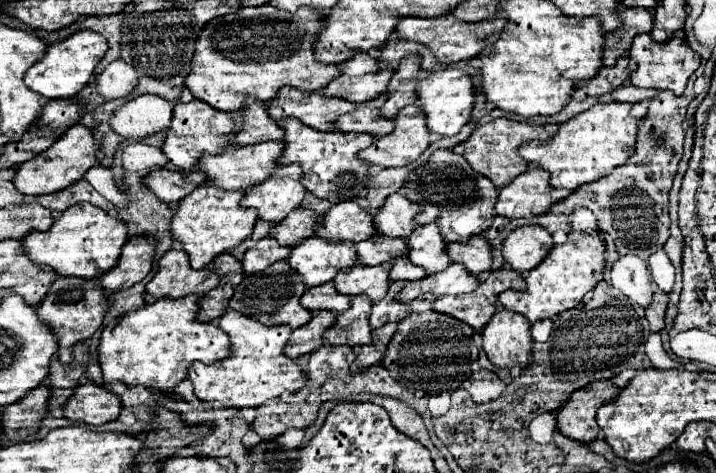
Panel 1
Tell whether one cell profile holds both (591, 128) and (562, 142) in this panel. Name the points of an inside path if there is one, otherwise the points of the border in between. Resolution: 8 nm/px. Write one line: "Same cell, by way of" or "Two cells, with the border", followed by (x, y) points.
Same cell, by way of (577, 137)

